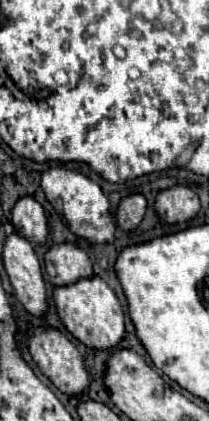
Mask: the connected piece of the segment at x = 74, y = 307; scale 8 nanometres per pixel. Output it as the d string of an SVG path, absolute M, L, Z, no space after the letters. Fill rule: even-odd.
M90 276L82 278L82 282L74 282L74 286L56 286L52 294L56 302L56 312L68 332L84 342L90 348L112 348L124 338L124 312L114 294L114 290L100 278Z

